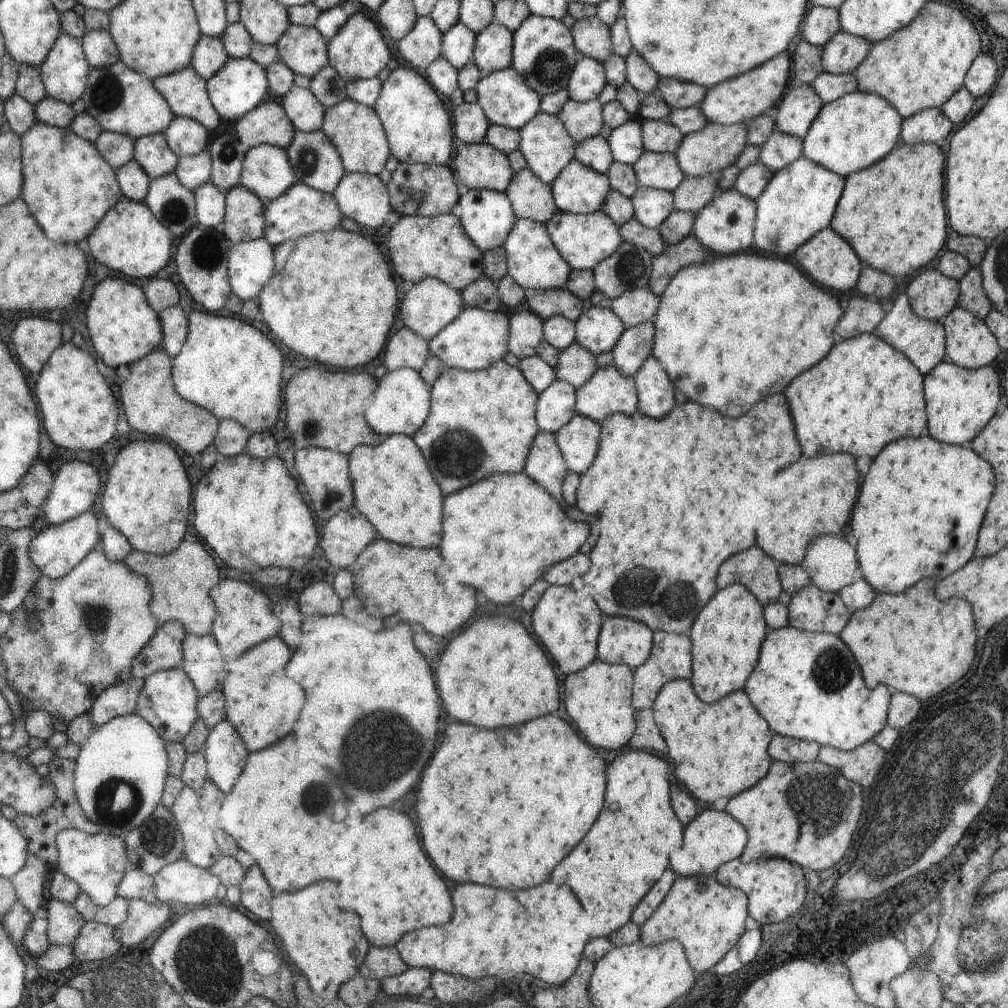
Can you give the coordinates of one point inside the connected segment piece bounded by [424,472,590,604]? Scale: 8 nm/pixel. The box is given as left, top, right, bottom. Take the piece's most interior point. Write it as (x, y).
(488, 535)

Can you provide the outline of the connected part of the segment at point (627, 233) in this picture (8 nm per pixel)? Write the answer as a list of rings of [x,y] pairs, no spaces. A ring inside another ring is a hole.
[[[635,216],[627,223],[619,225],[619,228],[622,230],[624,241],[634,243],[637,248],[648,251],[654,257],[667,250],[668,244],[659,230],[648,228]]]

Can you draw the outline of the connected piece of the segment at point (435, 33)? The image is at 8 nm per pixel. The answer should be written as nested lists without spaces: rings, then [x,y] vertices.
[[[430,15],[419,16],[396,48],[408,64],[424,70],[442,56],[443,32]]]

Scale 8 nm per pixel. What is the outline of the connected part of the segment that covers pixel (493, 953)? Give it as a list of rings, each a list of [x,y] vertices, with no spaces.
[[[544,882],[536,888],[518,892],[488,888],[480,884],[458,884],[452,890],[452,900],[456,900],[456,916],[452,916],[448,924],[416,929],[395,944],[400,958],[409,968],[429,968],[433,972],[444,971],[452,975],[468,976],[472,980],[494,976],[504,982],[516,974],[532,974],[546,984],[560,986],[578,970],[579,962],[584,958],[584,947],[592,939],[592,928],[588,928],[590,918],[586,916],[588,908],[584,908],[580,894],[576,894],[572,888],[558,888],[552,882]]]

